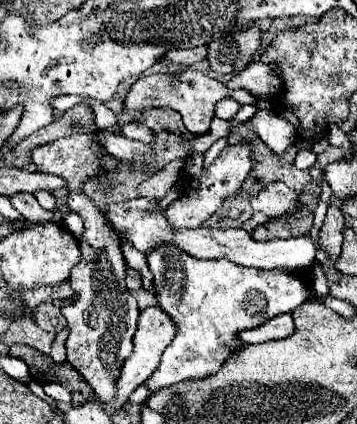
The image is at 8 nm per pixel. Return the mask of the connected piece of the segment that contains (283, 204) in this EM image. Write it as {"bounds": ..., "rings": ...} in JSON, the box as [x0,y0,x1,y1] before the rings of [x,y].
{"bounds":[252,181,298,217],"rings":[[[274,181],[252,197],[252,209],[266,217],[282,217],[298,207],[298,195],[282,181]]]}

